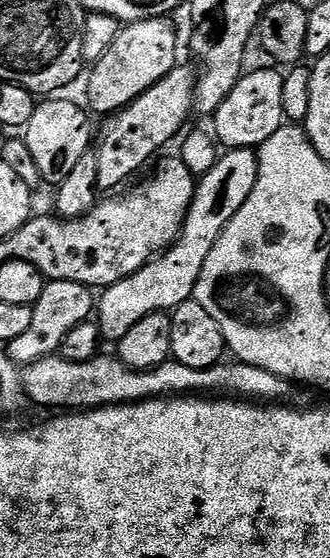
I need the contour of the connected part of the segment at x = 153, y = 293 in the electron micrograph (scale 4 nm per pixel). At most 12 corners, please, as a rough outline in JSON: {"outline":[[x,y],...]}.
{"outline":[[257,151],[197,179],[181,236],[100,292],[106,340],[194,298],[199,273],[255,189]]}

